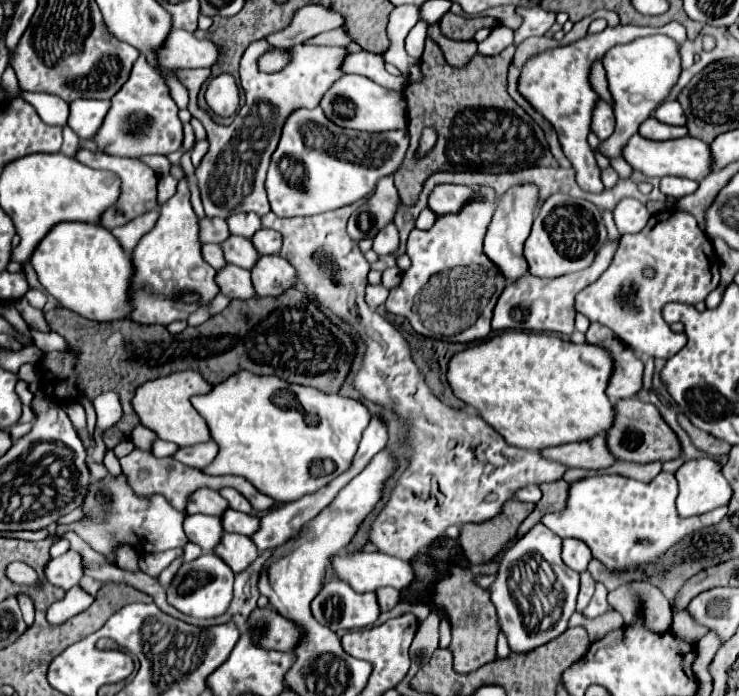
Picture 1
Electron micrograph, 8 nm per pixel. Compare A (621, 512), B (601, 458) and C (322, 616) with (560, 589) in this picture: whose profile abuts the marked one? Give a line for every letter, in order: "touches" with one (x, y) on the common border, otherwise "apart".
A: touches (552, 530)
B: apart
C: apart

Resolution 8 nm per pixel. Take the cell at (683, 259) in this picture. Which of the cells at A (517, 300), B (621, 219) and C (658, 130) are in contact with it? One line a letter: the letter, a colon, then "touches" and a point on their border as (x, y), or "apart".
A: touches (596, 279)
B: touches (640, 231)
C: apart

